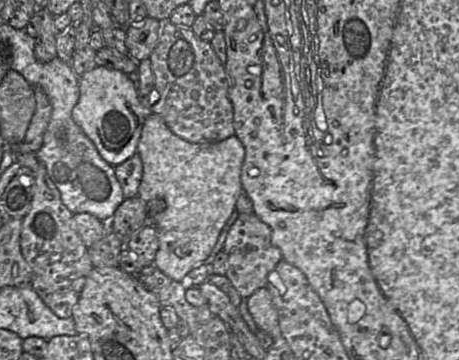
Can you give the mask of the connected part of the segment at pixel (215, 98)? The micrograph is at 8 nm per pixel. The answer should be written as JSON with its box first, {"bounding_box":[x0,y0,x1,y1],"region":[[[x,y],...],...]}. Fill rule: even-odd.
{"bounding_box":[147,21,235,143],"region":[[[161,21],[158,41],[149,59],[154,86],[147,109],[162,117],[174,134],[191,143],[219,142],[235,134],[225,67],[209,41],[197,37],[192,27]]]}

